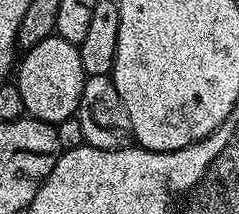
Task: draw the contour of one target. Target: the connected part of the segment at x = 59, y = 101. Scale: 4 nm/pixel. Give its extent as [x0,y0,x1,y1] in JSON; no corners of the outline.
[16,34,87,126]

